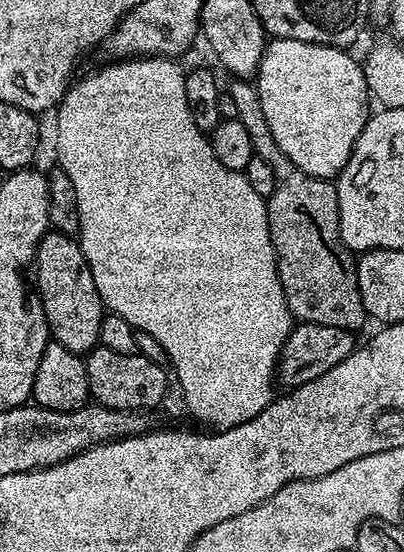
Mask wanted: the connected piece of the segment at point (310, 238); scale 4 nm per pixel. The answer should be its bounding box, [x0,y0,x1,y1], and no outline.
[226,78,366,330]

